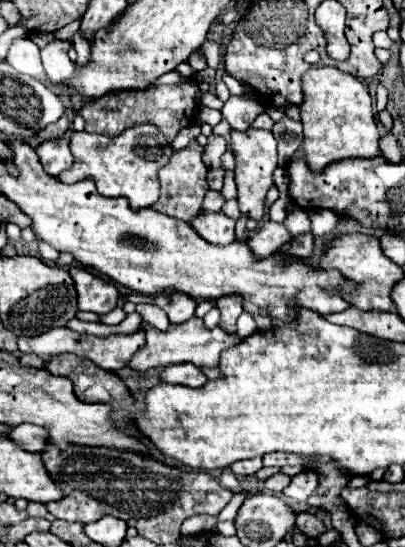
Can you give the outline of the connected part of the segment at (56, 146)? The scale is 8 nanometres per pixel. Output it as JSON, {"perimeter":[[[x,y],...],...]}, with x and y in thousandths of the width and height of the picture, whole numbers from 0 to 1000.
{"perimeter":[[[170,252],[111,256],[91,267],[96,296],[121,322],[146,322],[156,311],[180,303],[180,282],[170,274]]]}

